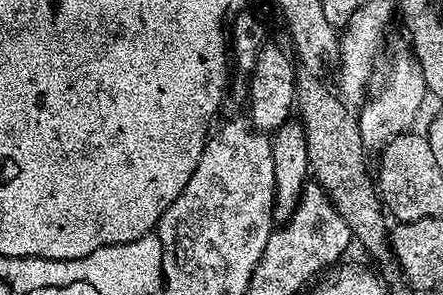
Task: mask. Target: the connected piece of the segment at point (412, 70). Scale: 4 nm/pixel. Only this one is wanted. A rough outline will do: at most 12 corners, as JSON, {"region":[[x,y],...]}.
{"region":[[414,56],[397,58],[357,121],[369,151],[410,132],[427,98]]}

